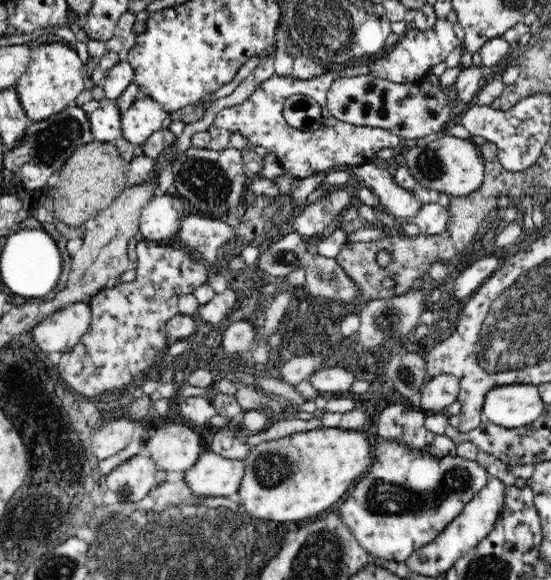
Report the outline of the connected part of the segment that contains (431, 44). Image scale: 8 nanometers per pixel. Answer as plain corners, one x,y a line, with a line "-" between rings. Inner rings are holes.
446,20
437,21
432,28
423,31
410,26
388,56
376,60
372,66
358,66
358,68
350,66
348,70
340,72
340,76
371,75
400,85
423,82
430,75
433,66
436,66
438,62
444,62
452,50
462,48
462,43
456,37
452,27
453,24

